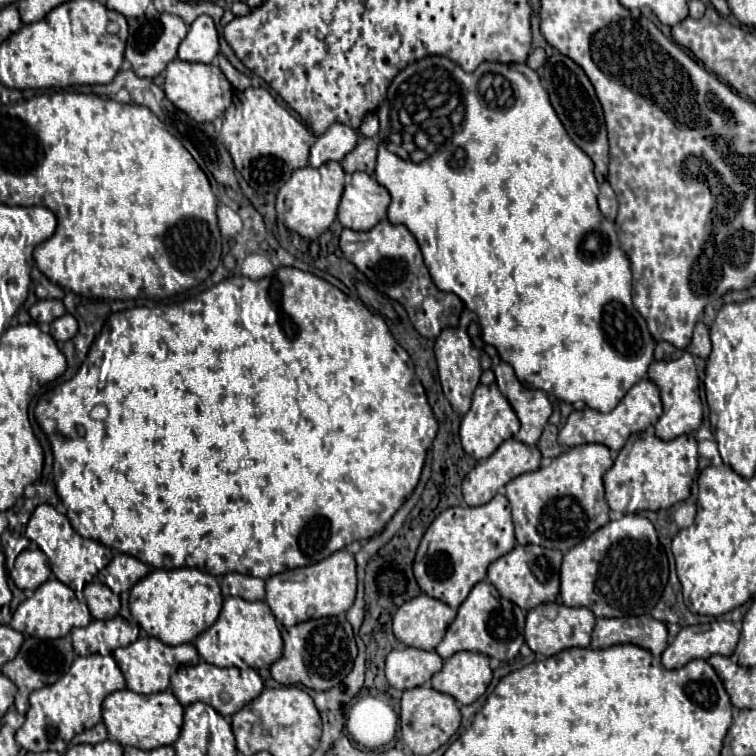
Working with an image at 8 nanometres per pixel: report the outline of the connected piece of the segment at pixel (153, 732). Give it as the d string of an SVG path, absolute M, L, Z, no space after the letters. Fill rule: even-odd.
M117 690L103 700L103 724L107 726L109 740L123 746L135 746L141 750L153 750L159 746L171 746L181 732L183 706L177 698L165 690L157 694L135 694L131 690Z

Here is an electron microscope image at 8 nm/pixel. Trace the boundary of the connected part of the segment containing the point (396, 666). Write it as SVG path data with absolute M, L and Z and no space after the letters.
M401 646L391 650L385 660L387 682L397 690L409 690L431 680L443 666L443 658L437 652Z

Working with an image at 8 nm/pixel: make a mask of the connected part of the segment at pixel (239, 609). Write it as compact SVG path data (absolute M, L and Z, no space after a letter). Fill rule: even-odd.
M225 598L219 618L211 628L207 628L203 634L197 636L195 648L201 654L201 658L215 666L225 666L227 656L239 656L247 666L253 670L259 670L263 666L271 666L281 654L283 654L283 640L277 626L277 620L273 618L273 612L263 600L247 602L243 598Z

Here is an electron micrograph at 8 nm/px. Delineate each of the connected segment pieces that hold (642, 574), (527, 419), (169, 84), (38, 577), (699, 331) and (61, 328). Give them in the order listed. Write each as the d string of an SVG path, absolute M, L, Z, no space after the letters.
M625 514L565 552L561 564L561 600L573 608L585 606L597 618L643 616L655 608L667 580L667 554L657 540L653 524L645 516Z
M499 362L493 368L493 372L495 372L501 394L509 400L509 404L513 406L521 422L517 440L521 440L523 444L537 444L537 440L541 438L543 426L547 424L553 412L551 402L547 400L547 394L519 384L517 376L513 374L513 368L507 362Z
M175 58L165 70L163 92L173 106L189 114L189 118L193 118L195 122L213 122L229 108L233 100L233 88L229 80L223 76L223 72L219 70L219 66L193 64L193 62L183 62L179 58Z
M39 548L23 550L15 560L15 570L17 570L15 586L19 590L35 590L43 582L47 582L51 576L49 562Z
M697 322L695 332L693 332L693 340L687 346L687 352L699 358L707 358L711 354L711 340L709 340L709 328L703 322Z
M63 314L57 322L51 322L51 336L57 342L67 342L77 334L77 320L71 314Z

